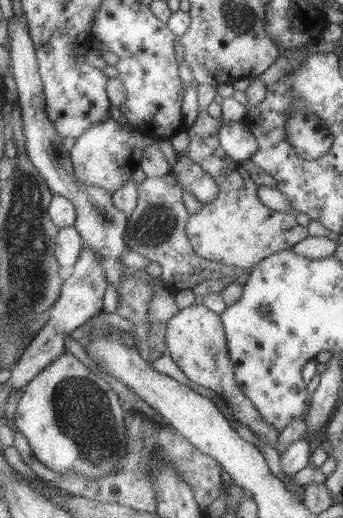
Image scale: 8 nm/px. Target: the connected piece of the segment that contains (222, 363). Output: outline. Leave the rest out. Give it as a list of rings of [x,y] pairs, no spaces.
[[[193,303],[187,308],[178,310],[166,324],[168,324],[167,355],[178,369],[196,385],[214,391],[215,395],[223,400],[234,420],[249,427],[251,432],[258,436],[260,443],[268,443],[275,448],[279,433],[260,417],[252,402],[236,383],[220,316],[202,304]]]

